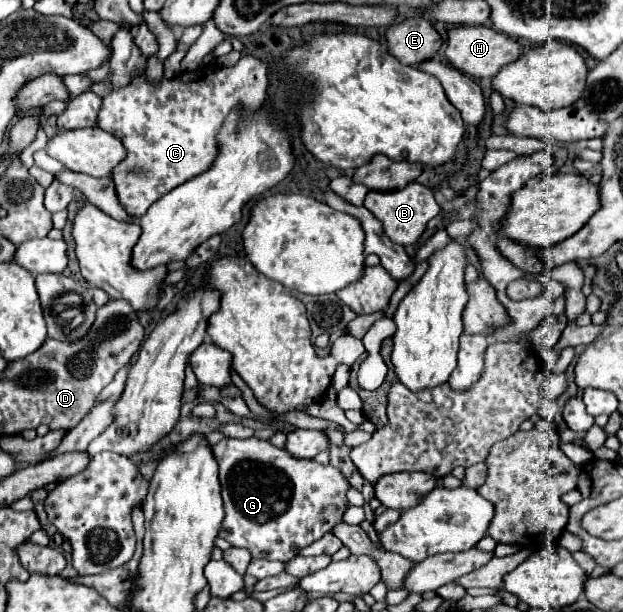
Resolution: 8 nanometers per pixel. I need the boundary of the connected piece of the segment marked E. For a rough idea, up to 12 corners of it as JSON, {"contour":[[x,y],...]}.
{"contour":[[405,18],[387,30],[389,54],[419,66],[443,46],[425,18]]}

